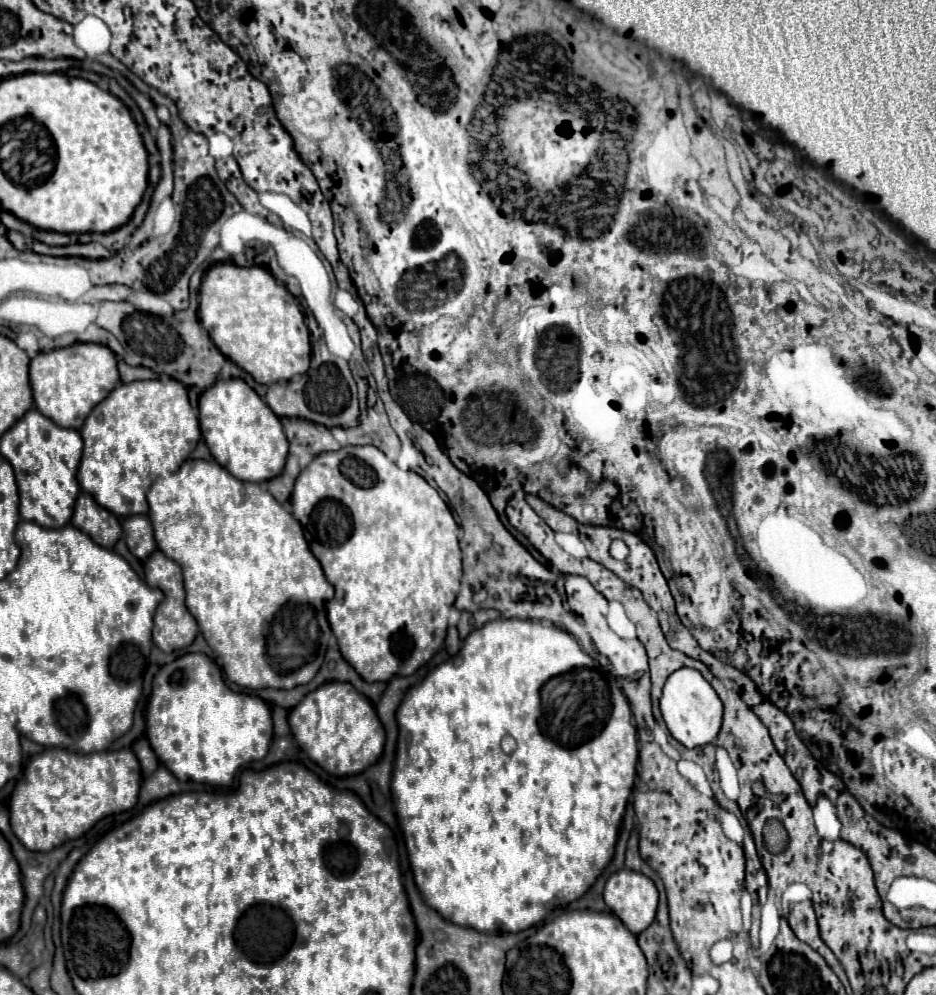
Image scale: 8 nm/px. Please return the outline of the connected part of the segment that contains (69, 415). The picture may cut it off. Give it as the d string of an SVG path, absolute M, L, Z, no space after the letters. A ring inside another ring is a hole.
M74 343L72 347L38 353L30 361L30 385L36 409L60 427L80 429L88 413L116 387L120 381L116 357L106 345Z

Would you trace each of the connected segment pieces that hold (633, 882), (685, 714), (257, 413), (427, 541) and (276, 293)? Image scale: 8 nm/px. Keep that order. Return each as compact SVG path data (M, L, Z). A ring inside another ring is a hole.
M620 869L608 877L604 901L634 935L640 935L656 919L658 889L650 877Z
M684 667L668 677L660 697L660 711L672 737L688 749L712 743L722 725L722 701L718 693L712 689L712 685L696 669Z
M242 379L218 381L200 397L198 419L202 437L214 459L236 479L264 483L282 473L288 457L288 439L276 413Z
M348 445L348 447L342 447L340 451L322 453L318 457L314 457L310 467L306 467L302 471L302 475L298 475L290 503L292 503L294 517L302 523L302 527L306 531L306 539L310 543L312 553L322 563L326 579L336 589L334 603L328 603L328 621L330 621L332 633L338 639L342 657L368 683L390 681L394 675L412 675L418 667L428 663L445 641L448 629L448 613L450 613L450 607L454 605L454 599L456 599L458 589L460 589L460 579L462 579L462 553L460 553L460 545L458 545L458 525L456 525L448 505L438 495L438 491L432 489L418 473L398 469L396 463L392 463L380 449L376 449L372 445L364 445L364 447Z
M216 263L206 273L200 287L200 321L210 333L214 345L238 367L250 373L258 383L270 385L306 373L310 365L310 331L304 323L300 303L286 285L278 283L264 267L238 267L234 263Z

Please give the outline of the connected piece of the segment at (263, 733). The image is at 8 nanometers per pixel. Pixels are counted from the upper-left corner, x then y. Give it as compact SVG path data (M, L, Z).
M188 653L178 657L176 661L164 665L152 683L152 697L146 713L146 733L148 733L148 715L150 715L150 745L160 757L160 761L180 779L180 781L196 781L228 787L234 781L234 773L252 761L262 759L268 753L272 741L272 717L270 707L260 699L244 693L232 691L224 685L220 667L216 673L216 665L204 653Z

